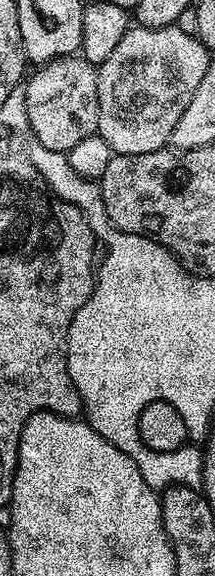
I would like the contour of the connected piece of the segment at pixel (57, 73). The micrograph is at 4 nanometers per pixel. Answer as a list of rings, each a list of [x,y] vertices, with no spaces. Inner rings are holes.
[[[84,56],[57,58],[36,67],[37,70],[28,75],[24,83],[27,112],[24,121],[29,121],[28,133],[43,144],[43,148],[51,148],[55,152],[76,151],[79,140],[87,140],[97,134],[99,124],[99,96],[97,95],[97,71],[94,63],[87,61]]]

